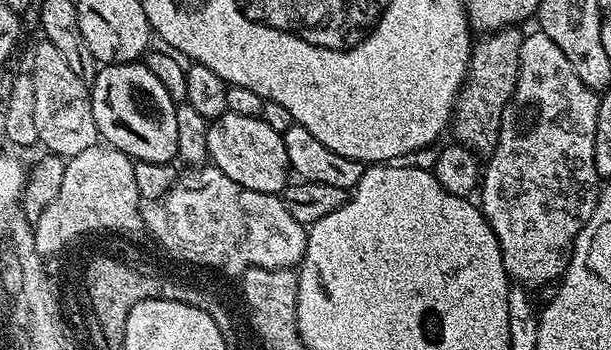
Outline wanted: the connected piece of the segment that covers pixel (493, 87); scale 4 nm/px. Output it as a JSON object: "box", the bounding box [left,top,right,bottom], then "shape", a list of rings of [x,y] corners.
{"box":[450,26,525,157],"shape":[[[516,26],[499,28],[496,32],[481,35],[475,41],[472,55],[468,61],[468,74],[456,96],[456,105],[452,108],[450,132],[466,148],[481,157],[491,156],[500,133],[500,119],[510,102],[518,82],[520,69],[520,51],[525,33]]]}

